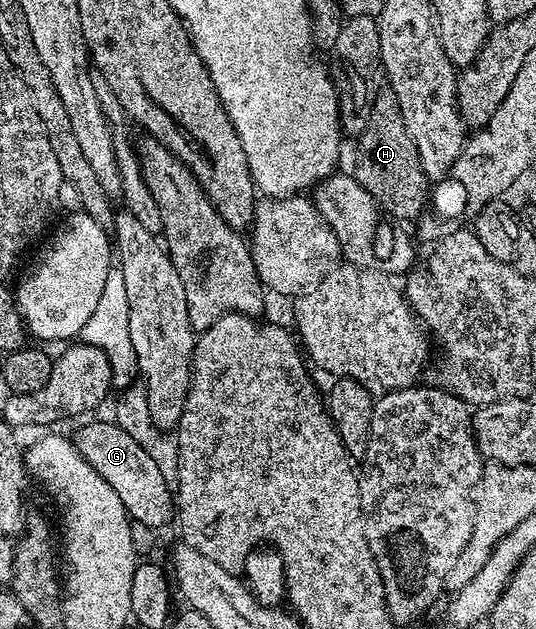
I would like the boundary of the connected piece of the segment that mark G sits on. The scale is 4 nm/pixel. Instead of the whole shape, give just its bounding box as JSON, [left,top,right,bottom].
[74,422,175,530]

